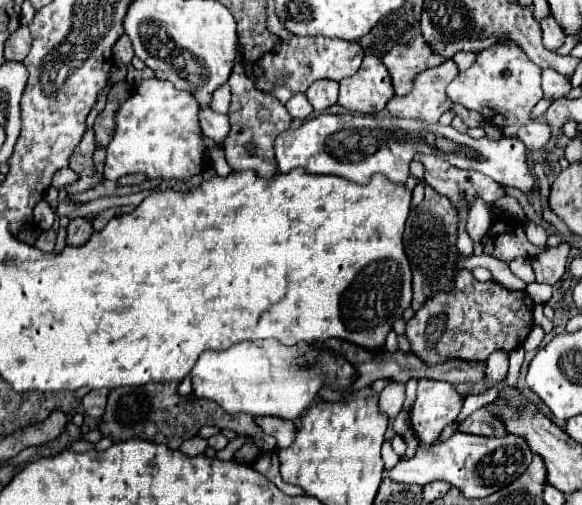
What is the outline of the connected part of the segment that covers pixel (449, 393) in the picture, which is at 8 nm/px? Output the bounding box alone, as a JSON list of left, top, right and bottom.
[411,379,465,443]

